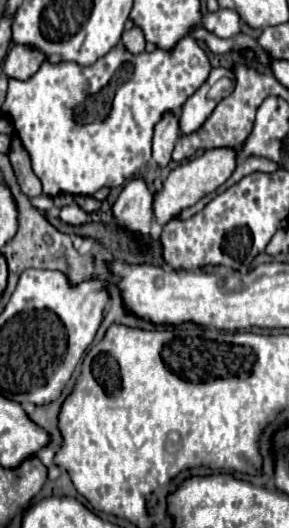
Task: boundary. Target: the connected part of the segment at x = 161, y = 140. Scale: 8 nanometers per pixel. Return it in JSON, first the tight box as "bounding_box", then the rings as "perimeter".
{"bounding_box":[152,114,180,168],"perimeter":[[[168,114],[168,118],[162,118],[162,120],[156,124],[154,140],[152,140],[152,160],[156,162],[158,168],[168,166],[178,136],[180,136],[178,116],[172,118],[172,114]]]}

